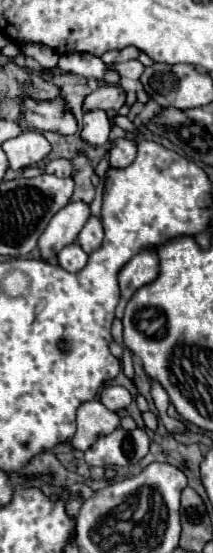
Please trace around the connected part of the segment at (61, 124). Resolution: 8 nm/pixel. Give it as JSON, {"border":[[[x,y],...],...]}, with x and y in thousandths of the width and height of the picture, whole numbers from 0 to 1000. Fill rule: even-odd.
{"border":[[[296,175],[258,183],[164,186],[155,179],[108,183],[117,215],[99,219],[108,233],[192,233],[192,237],[268,237],[286,244],[333,244],[362,237],[362,222],[324,201],[296,193]]]}

